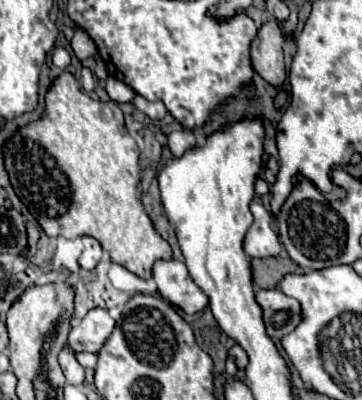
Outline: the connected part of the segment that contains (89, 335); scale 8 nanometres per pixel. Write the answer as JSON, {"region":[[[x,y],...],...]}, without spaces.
{"region":[[[92,308],[82,318],[82,322],[70,330],[68,344],[76,352],[98,354],[100,348],[104,346],[104,340],[108,340],[108,336],[112,334],[112,328],[114,328],[114,320],[110,318],[110,314],[102,308]]]}

